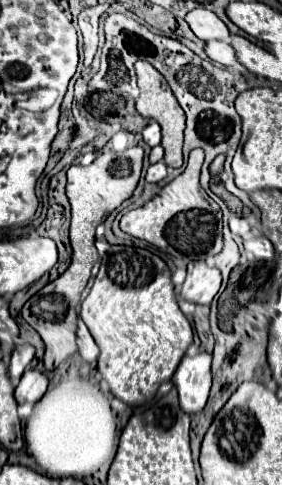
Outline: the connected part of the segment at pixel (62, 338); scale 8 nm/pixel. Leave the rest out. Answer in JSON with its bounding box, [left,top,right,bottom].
[23,145,143,371]

